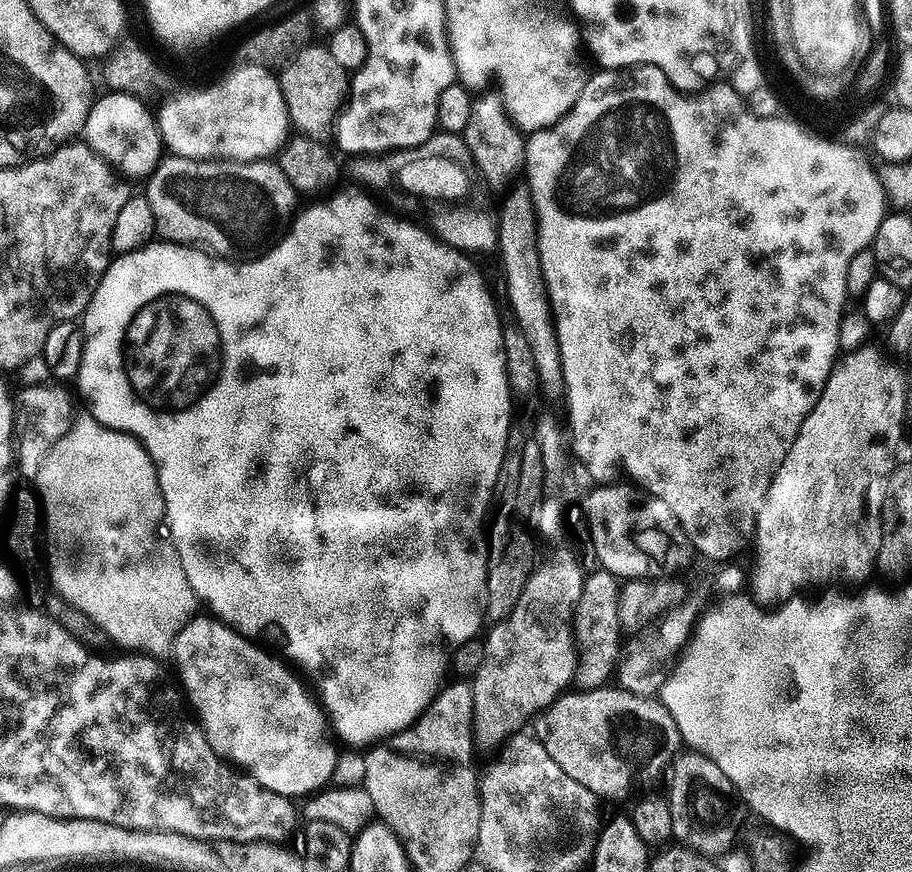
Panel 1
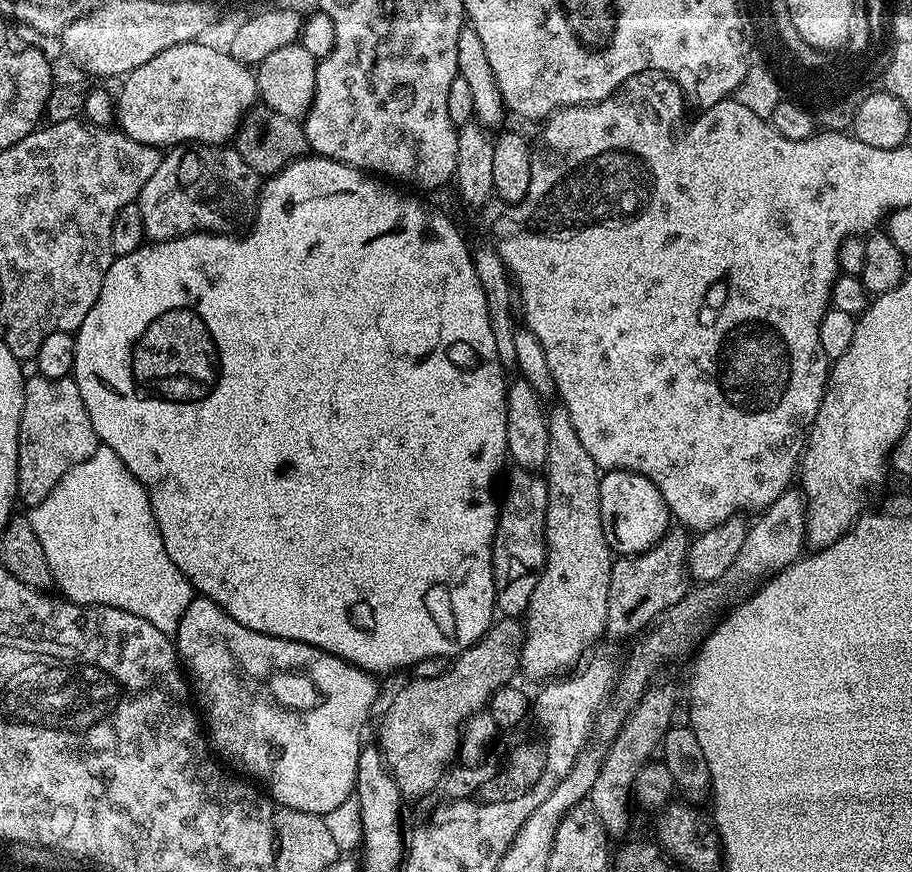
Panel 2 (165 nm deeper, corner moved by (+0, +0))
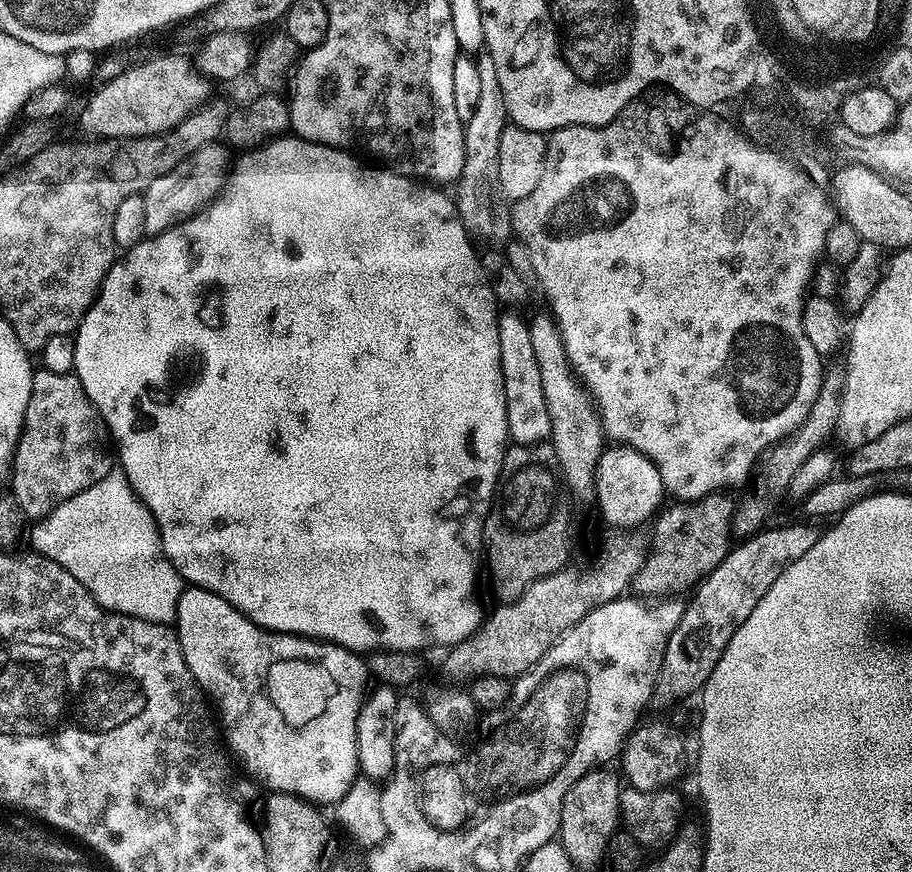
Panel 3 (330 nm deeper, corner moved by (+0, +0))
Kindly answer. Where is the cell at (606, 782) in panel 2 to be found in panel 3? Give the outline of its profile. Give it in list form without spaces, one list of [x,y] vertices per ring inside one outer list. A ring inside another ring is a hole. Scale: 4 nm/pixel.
[[[804,523],[761,530],[737,543],[726,559],[699,583],[682,622],[670,638],[660,671],[663,687],[668,687],[673,697],[688,698],[691,692],[699,693],[703,689],[714,666],[718,666],[718,658],[722,658],[730,638],[734,638],[742,622],[750,618],[754,606],[762,602],[766,590],[778,582],[778,574],[782,574],[786,566],[794,566],[794,562],[798,562],[798,558],[802,558],[802,554],[807,554],[818,542],[821,529],[816,529],[815,523]]]

